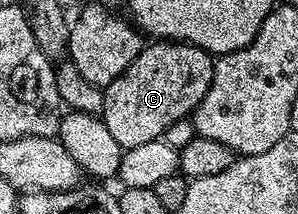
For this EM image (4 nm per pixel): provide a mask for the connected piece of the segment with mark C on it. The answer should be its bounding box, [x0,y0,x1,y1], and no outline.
[99,40,214,150]

